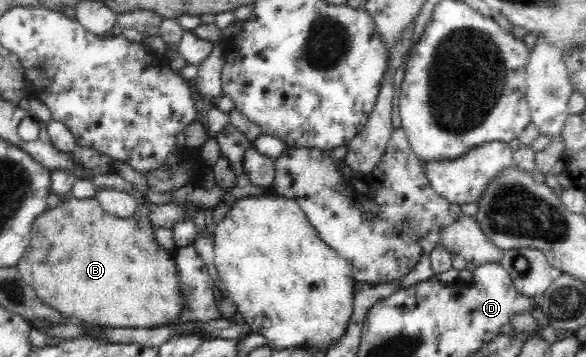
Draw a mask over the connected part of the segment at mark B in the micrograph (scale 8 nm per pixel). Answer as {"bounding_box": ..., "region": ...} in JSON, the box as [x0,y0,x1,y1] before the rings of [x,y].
{"bounding_box":[16,196,184,328],"region":[[[70,196],[67,201],[61,201],[54,208],[47,208],[38,214],[30,227],[30,241],[28,247],[24,251],[22,258],[16,265],[17,270],[22,277],[22,280],[34,289],[36,296],[42,304],[50,306],[54,311],[58,311],[65,317],[75,318],[80,323],[96,325],[108,328],[158,328],[165,324],[170,324],[173,320],[179,317],[179,314],[184,310],[184,301],[179,293],[177,272],[175,260],[172,253],[169,255],[164,249],[160,249],[156,240],[154,240],[154,232],[152,225],[146,217],[139,216],[136,212],[133,216],[127,218],[119,218],[115,215],[110,215],[106,210],[102,209],[101,203],[95,198],[79,199]]]}

